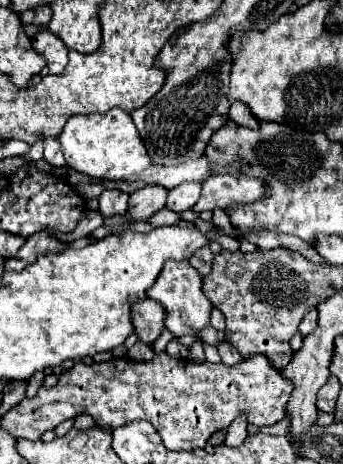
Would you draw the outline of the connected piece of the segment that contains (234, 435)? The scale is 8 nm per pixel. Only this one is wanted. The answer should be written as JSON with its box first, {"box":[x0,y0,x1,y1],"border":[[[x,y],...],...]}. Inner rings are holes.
{"box":[225,414,247,446],"border":[[[241,414],[239,418],[235,418],[235,422],[231,422],[231,426],[229,426],[229,430],[227,430],[225,444],[229,444],[229,446],[241,446],[243,440],[247,438],[245,428],[247,428],[247,416]]]}

